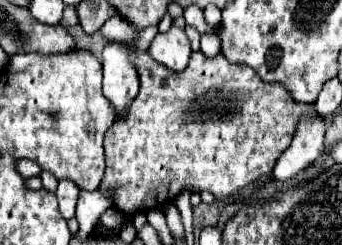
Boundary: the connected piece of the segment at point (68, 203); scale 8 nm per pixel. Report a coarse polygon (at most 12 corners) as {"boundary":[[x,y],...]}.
{"boundary":[[61,179],[57,185],[59,211],[65,219],[75,215],[79,187]]}

